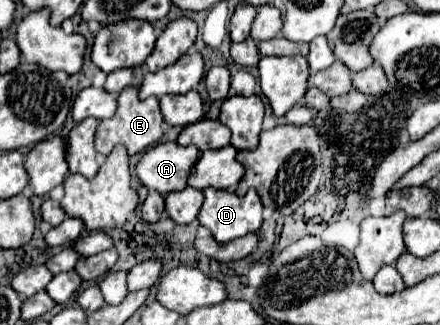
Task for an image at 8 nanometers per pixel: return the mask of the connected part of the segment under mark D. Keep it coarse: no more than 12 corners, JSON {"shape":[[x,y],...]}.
{"shape":[[204,189],[200,225],[218,243],[258,231],[262,203]]}

